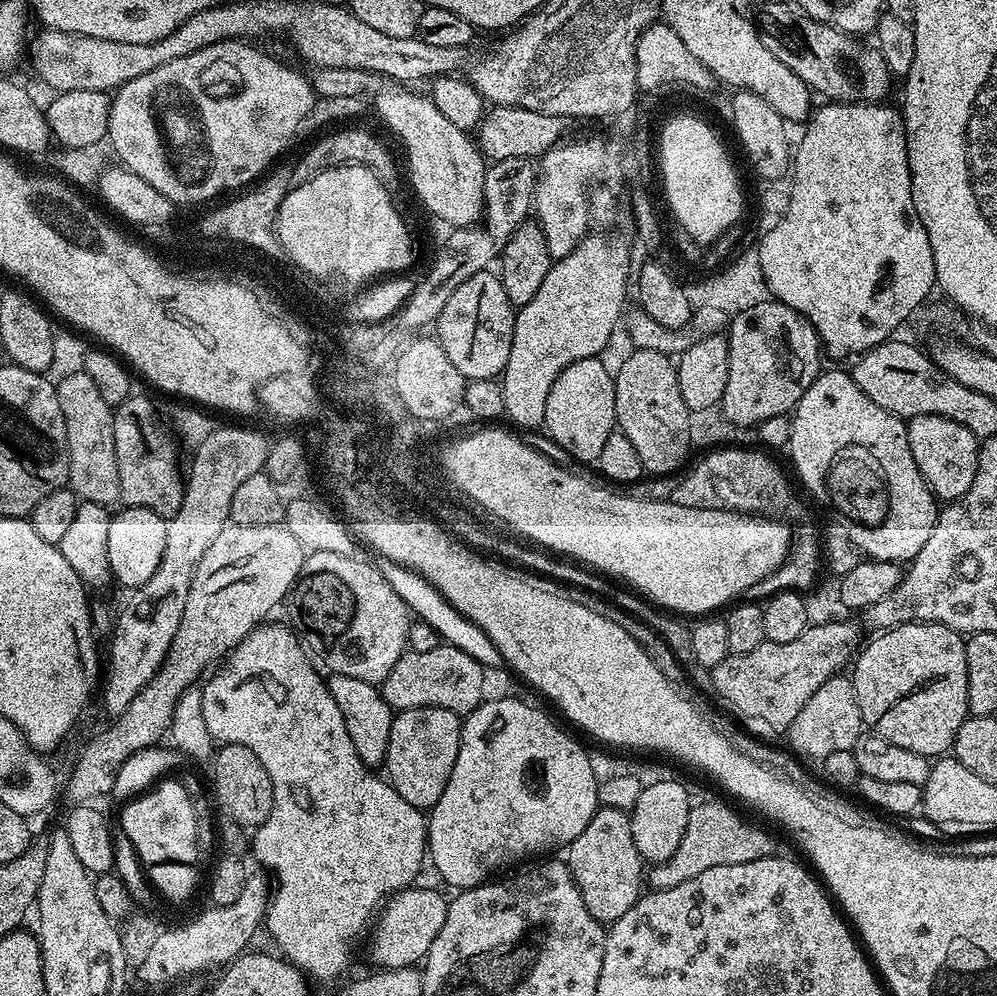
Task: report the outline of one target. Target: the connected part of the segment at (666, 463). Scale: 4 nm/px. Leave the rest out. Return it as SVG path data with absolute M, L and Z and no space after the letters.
M635 349L630 358L623 363L622 368L614 378L614 406L616 407L616 428L634 445L638 459L642 462L645 473L653 472L656 476L664 476L672 472L688 456L688 448L693 447L690 436L690 418L686 402L682 402L682 390L678 390L678 374L671 355L664 355L658 350Z

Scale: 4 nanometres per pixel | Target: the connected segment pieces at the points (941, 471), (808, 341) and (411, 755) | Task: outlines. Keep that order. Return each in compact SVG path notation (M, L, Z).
M914 416L907 421L910 454L918 462L922 478L932 487L937 501L960 500L978 470L981 441L966 426L945 416Z
M769 298L733 315L726 328L730 374L722 411L729 425L759 426L775 416L788 416L822 371L820 335L798 310Z
M405 708L393 715L383 767L388 768L388 783L410 806L430 810L442 798L442 790L450 782L450 770L458 762L461 723L456 713L441 708Z

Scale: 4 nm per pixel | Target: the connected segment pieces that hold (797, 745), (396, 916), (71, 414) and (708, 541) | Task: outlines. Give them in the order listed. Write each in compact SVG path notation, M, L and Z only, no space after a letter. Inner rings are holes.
M844 674L831 676L829 680L822 682L822 686L818 686L818 690L814 690L806 706L802 706L798 718L794 718L786 733L789 744L787 747L797 757L809 756L810 759L820 762L825 756L834 754L834 750L853 751L863 728L864 719L860 717L858 698L854 694L851 679Z
M409 886L395 896L389 896L375 917L370 932L372 941L368 944L368 956L376 963L373 965L377 969L411 968L419 965L428 955L434 938L438 938L442 922L446 922L448 900L445 893L436 892L431 886L416 887Z
M82 370L68 372L55 381L58 406L62 406L62 418L66 422L66 446L68 447L68 484L83 502L112 506L120 500L118 486L118 462L114 450L113 405L107 404L94 386L94 378Z
M484 426L481 427L484 428L481 432L472 432L469 436L454 441L444 452L445 474L470 499L477 500L490 515L509 524L517 532L517 537L525 541L533 540L528 542L549 553L559 554L564 558L571 557L573 561L597 573L607 574L617 581L625 580L620 582L631 586L661 609L671 610L676 614L689 612L692 618L715 613L712 612L715 608L723 609L740 598L735 596L740 596L743 592L751 593L752 587L762 582L762 578L782 567L788 558L788 551L792 549L794 532L783 519L746 512L678 506L668 498L639 500L636 496L619 496L618 493L611 492L616 491L611 487L599 488L598 485L559 468L554 461L547 460L526 441L496 427L500 426Z

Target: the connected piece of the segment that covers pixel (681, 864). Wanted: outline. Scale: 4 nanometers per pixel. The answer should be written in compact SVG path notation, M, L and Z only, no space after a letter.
M708 800L705 804L693 803L688 809L686 834L678 842L678 850L666 858L666 862L651 865L646 880L653 889L679 886L686 878L694 878L713 866L734 866L738 862L754 862L777 851L776 844L768 832L756 824L743 820L728 804Z

